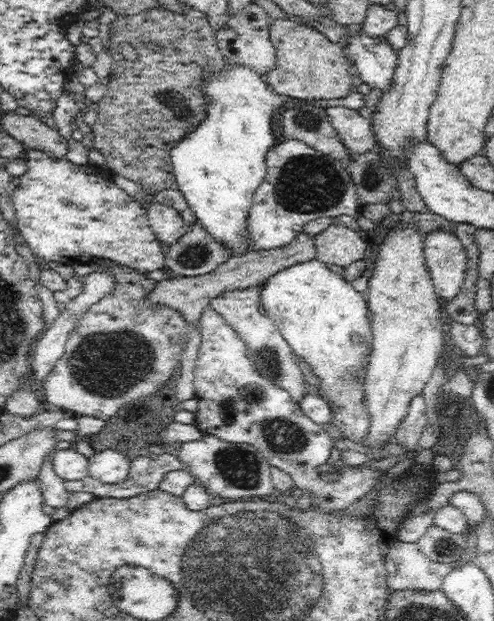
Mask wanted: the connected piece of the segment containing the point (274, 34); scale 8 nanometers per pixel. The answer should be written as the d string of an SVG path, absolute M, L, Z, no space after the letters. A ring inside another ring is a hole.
M290 19L270 20L269 36L270 41L273 43L275 49L276 62L274 64L274 68L272 68L272 70L270 70L268 74L266 74L266 77L264 79L273 91L281 94L282 96L290 96L292 98L298 98L300 100L328 100L330 98L344 98L352 92L352 69L350 68L350 62L348 61L348 57L346 57L347 53L339 43L334 43L328 40L328 38L326 38L326 36L324 36L324 34L322 34L316 28L312 30L309 26L302 24L301 21L296 22L296 20L292 21Z

